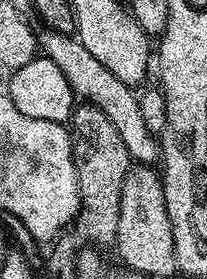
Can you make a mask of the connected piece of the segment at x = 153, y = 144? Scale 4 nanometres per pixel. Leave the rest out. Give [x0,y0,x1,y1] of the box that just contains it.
[37,29,162,166]

